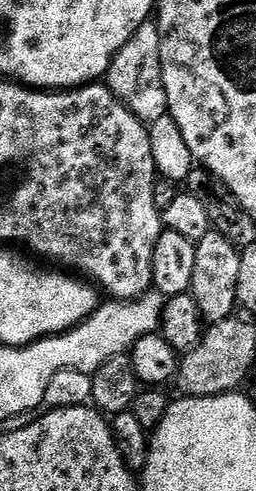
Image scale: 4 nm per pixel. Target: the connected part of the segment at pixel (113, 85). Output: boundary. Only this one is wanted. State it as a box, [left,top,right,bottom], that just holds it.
[107,21,169,124]

